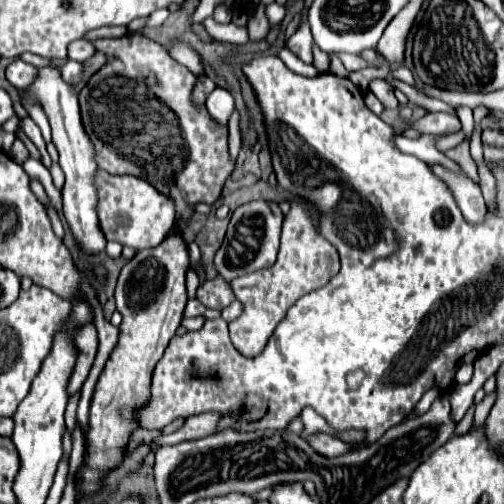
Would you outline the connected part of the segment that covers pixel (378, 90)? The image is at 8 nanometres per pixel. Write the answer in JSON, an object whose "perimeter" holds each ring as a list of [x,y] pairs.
{"perimeter":[[[382,79],[372,81],[370,83],[370,91],[380,99],[384,109],[396,109],[398,107],[398,99],[394,97],[394,89],[386,81],[382,81]]]}

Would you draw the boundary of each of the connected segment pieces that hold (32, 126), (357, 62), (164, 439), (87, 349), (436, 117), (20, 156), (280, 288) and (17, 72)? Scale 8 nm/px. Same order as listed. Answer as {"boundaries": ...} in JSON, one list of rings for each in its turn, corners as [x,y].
{"boundaries":[[[[28,117],[28,119],[22,119],[22,129],[24,129],[24,133],[28,135],[28,139],[38,147],[40,157],[42,157],[42,163],[44,163],[46,167],[50,167],[50,155],[46,153],[46,143],[44,143],[44,139],[42,139],[40,129],[36,127],[36,123],[34,123],[30,117]]],[[[338,53],[338,56],[348,71],[358,71],[358,69],[368,67],[368,63],[366,63],[362,57],[358,59],[358,57],[354,57],[354,55],[346,55],[346,53]]],[[[200,413],[200,415],[192,415],[186,419],[186,423],[182,425],[182,429],[170,433],[170,435],[160,435],[152,441],[158,443],[158,447],[162,443],[180,443],[180,441],[186,441],[186,439],[200,439],[200,437],[206,437],[210,433],[216,431],[220,423],[220,415],[218,413]]],[[[86,324],[80,327],[74,333],[74,343],[76,347],[80,347],[80,357],[78,357],[78,365],[74,369],[74,379],[70,383],[70,391],[78,391],[84,383],[84,379],[88,377],[88,371],[94,363],[94,357],[98,348],[98,333],[93,324]]],[[[426,113],[422,119],[411,123],[407,128],[416,129],[421,134],[454,133],[460,131],[460,121],[452,113]]],[[[16,137],[10,155],[19,164],[22,164],[28,158],[29,152],[20,138]]],[[[294,201],[282,225],[282,245],[278,261],[268,269],[248,273],[230,283],[236,299],[244,305],[244,313],[228,324],[232,345],[244,357],[260,355],[264,351],[264,345],[272,337],[274,327],[286,317],[288,309],[302,295],[308,295],[310,291],[324,287],[338,273],[338,269],[338,251],[316,231],[304,201]]],[[[14,59],[10,65],[8,65],[8,69],[6,69],[6,79],[16,87],[16,89],[26,89],[32,81],[34,81],[34,77],[36,77],[36,67],[34,65],[30,65],[30,63],[26,63],[26,61],[22,61],[22,59]]]]}

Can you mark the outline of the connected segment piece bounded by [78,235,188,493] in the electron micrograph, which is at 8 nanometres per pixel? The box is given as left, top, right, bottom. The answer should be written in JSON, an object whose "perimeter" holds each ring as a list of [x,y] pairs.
{"perimeter":[[[170,235],[158,247],[138,251],[122,269],[116,285],[116,307],[122,313],[120,339],[100,373],[90,405],[88,457],[78,471],[78,477],[84,479],[84,493],[94,493],[102,485],[104,473],[122,461],[124,447],[136,429],[134,409],[148,401],[152,369],[174,337],[188,301],[188,249],[182,235]]]}

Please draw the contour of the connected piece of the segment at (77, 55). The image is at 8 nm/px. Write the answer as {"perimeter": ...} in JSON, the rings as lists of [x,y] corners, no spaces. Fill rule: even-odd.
{"perimeter":[[[78,39],[78,41],[72,41],[70,47],[68,47],[68,59],[74,59],[74,61],[86,61],[94,55],[94,45],[92,41],[88,39]]]}

